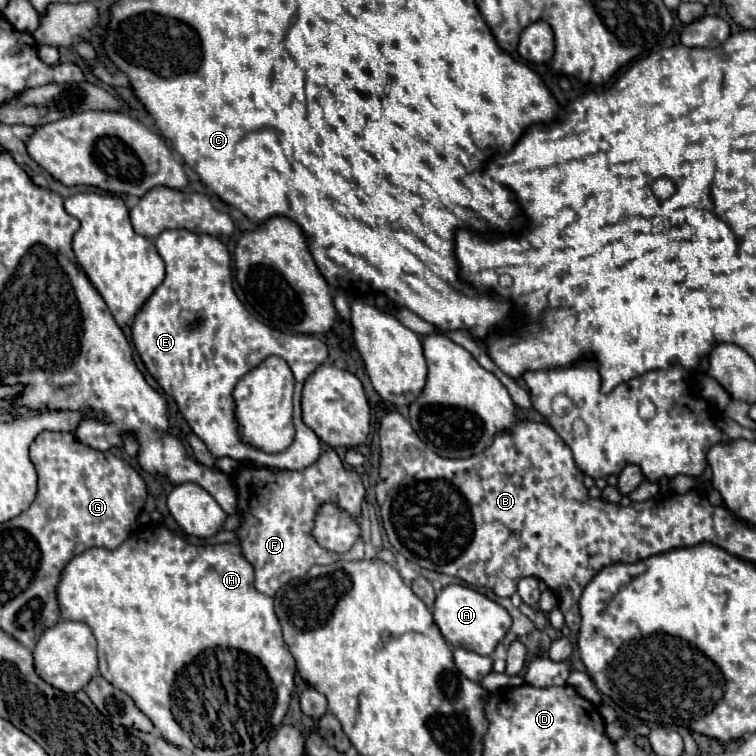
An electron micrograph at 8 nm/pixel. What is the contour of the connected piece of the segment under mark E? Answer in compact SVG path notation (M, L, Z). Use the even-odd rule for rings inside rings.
M186 228L164 230L154 238L154 246L166 264L166 278L142 304L132 322L132 344L152 378L176 400L178 410L214 458L228 456L238 462L280 470L304 470L314 464L322 446L314 430L302 420L300 398L304 382L328 356L326 344L308 334L284 334L250 316L232 288L230 254L216 236L196 234ZM270 356L284 358L296 378L294 442L276 454L266 454L240 438L232 396L238 380Z

